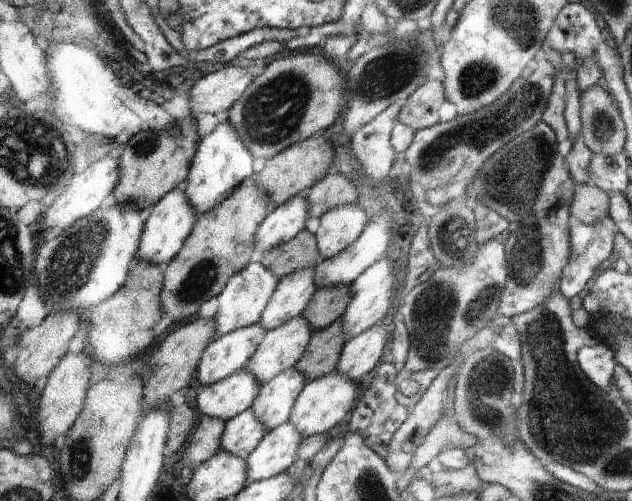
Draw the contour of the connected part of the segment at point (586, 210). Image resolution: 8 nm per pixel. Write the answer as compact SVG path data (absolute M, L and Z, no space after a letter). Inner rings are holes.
M583 183L577 187L576 199L573 199L573 217L580 223L599 223L609 219L610 202L608 193L595 185Z

